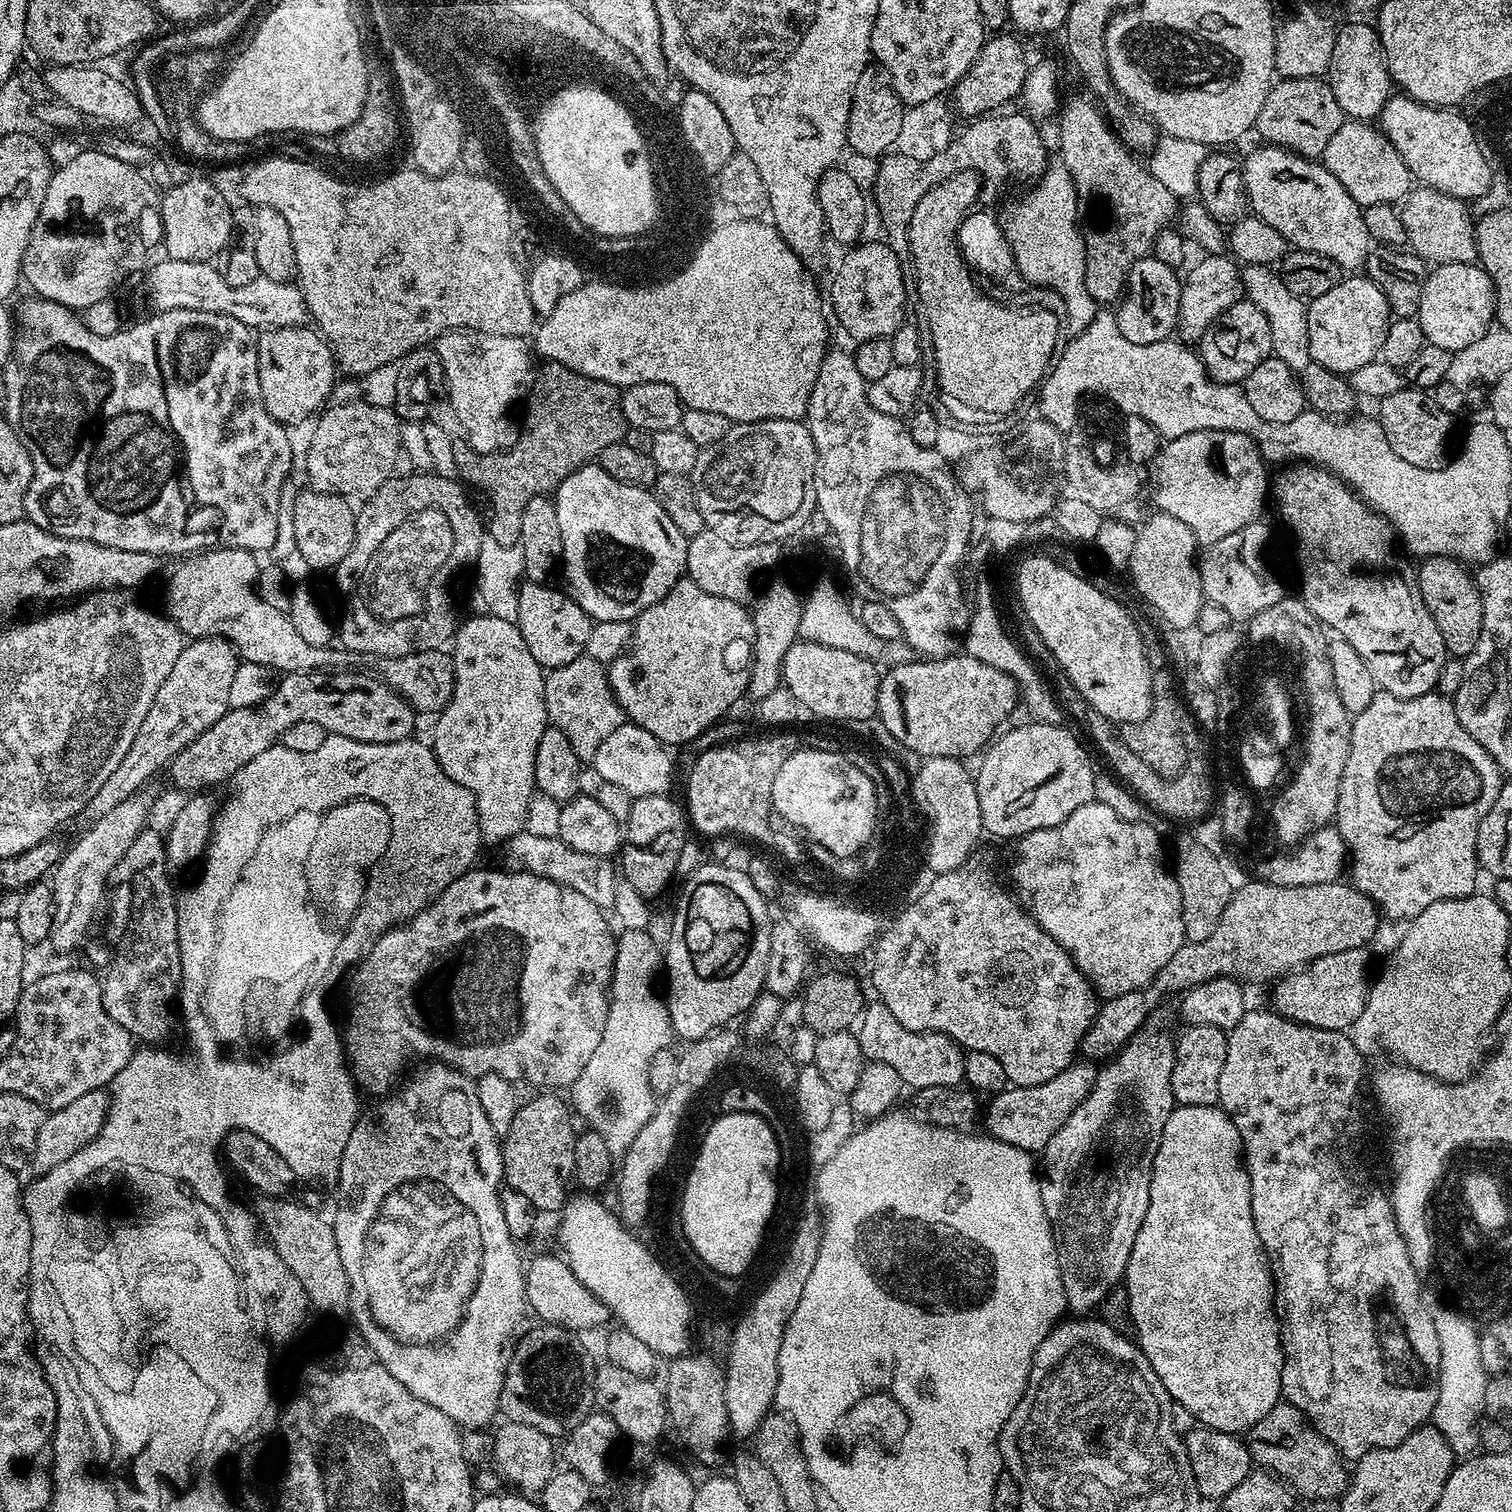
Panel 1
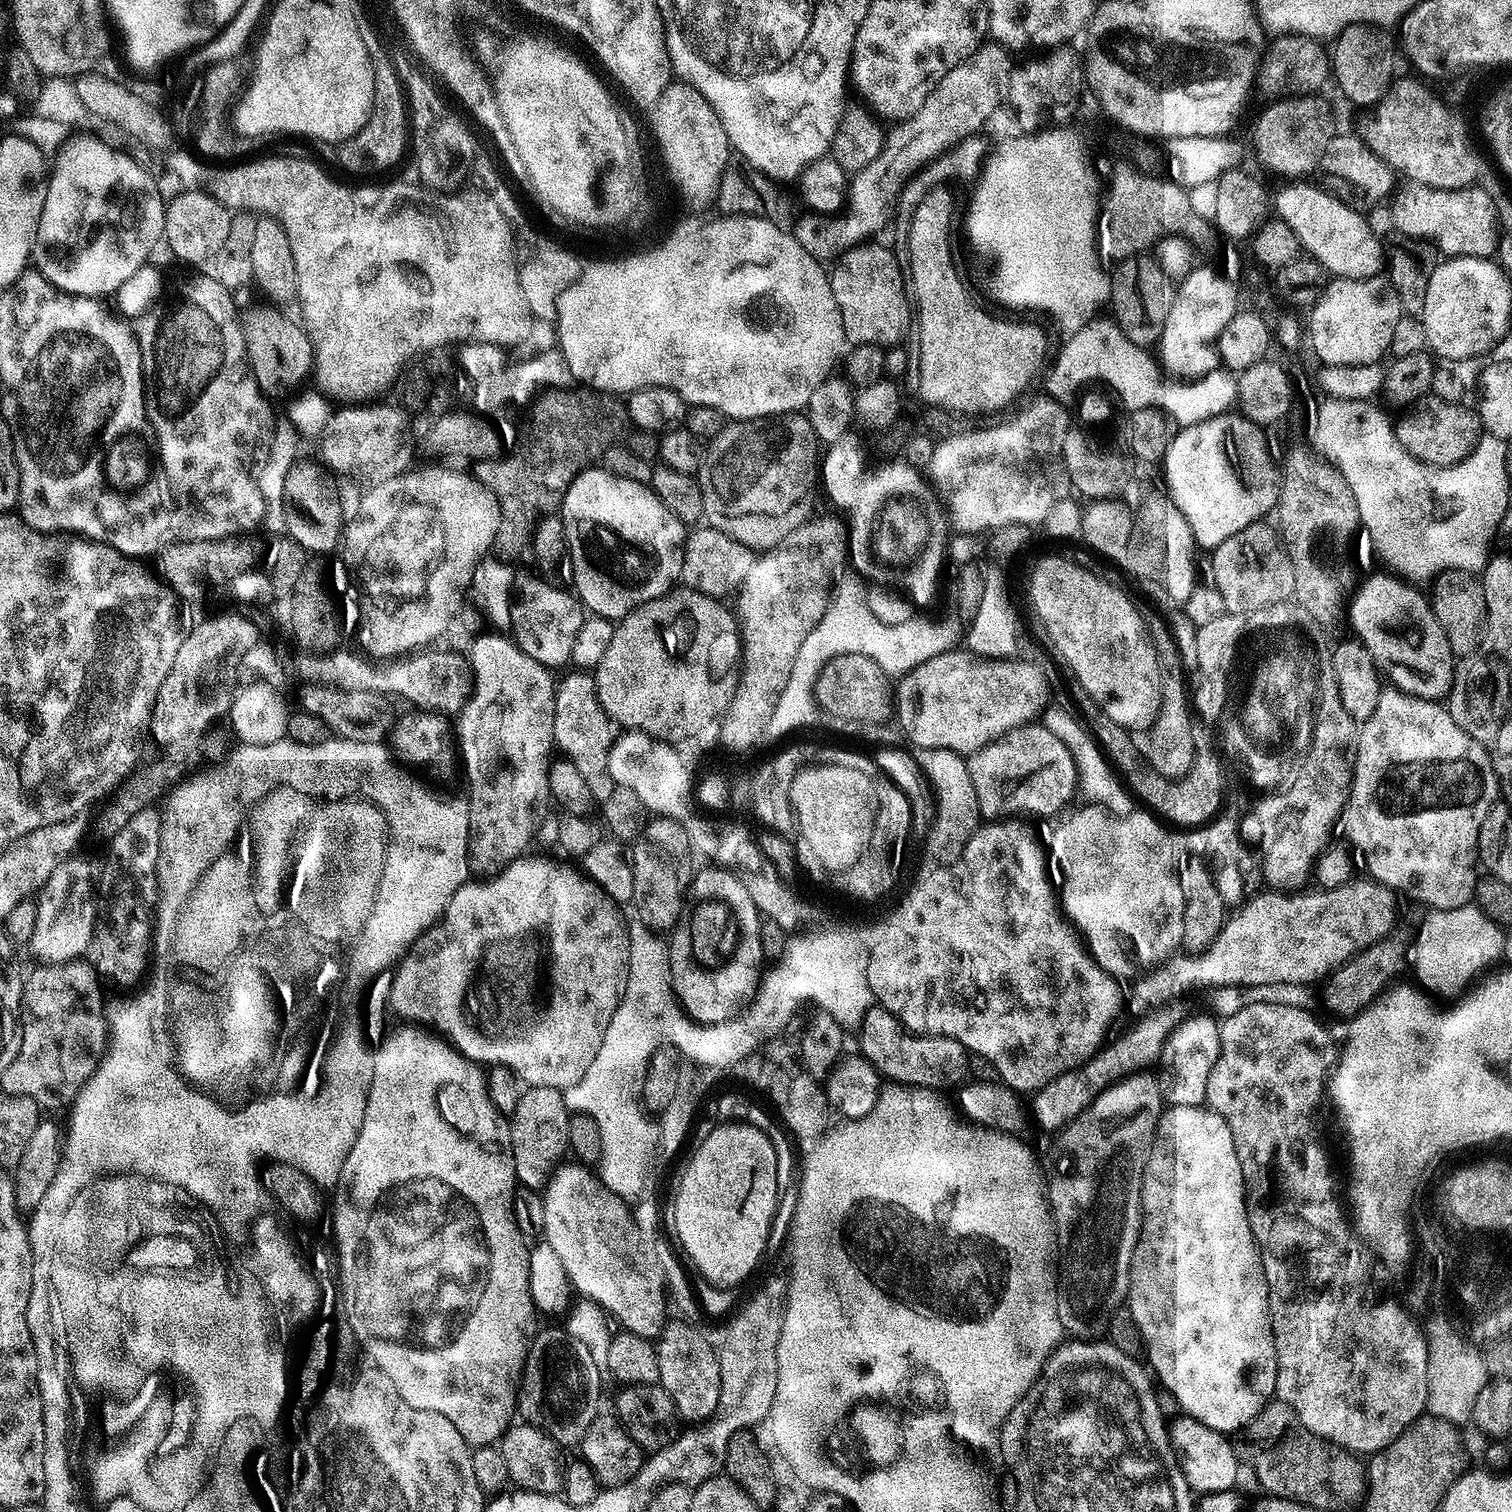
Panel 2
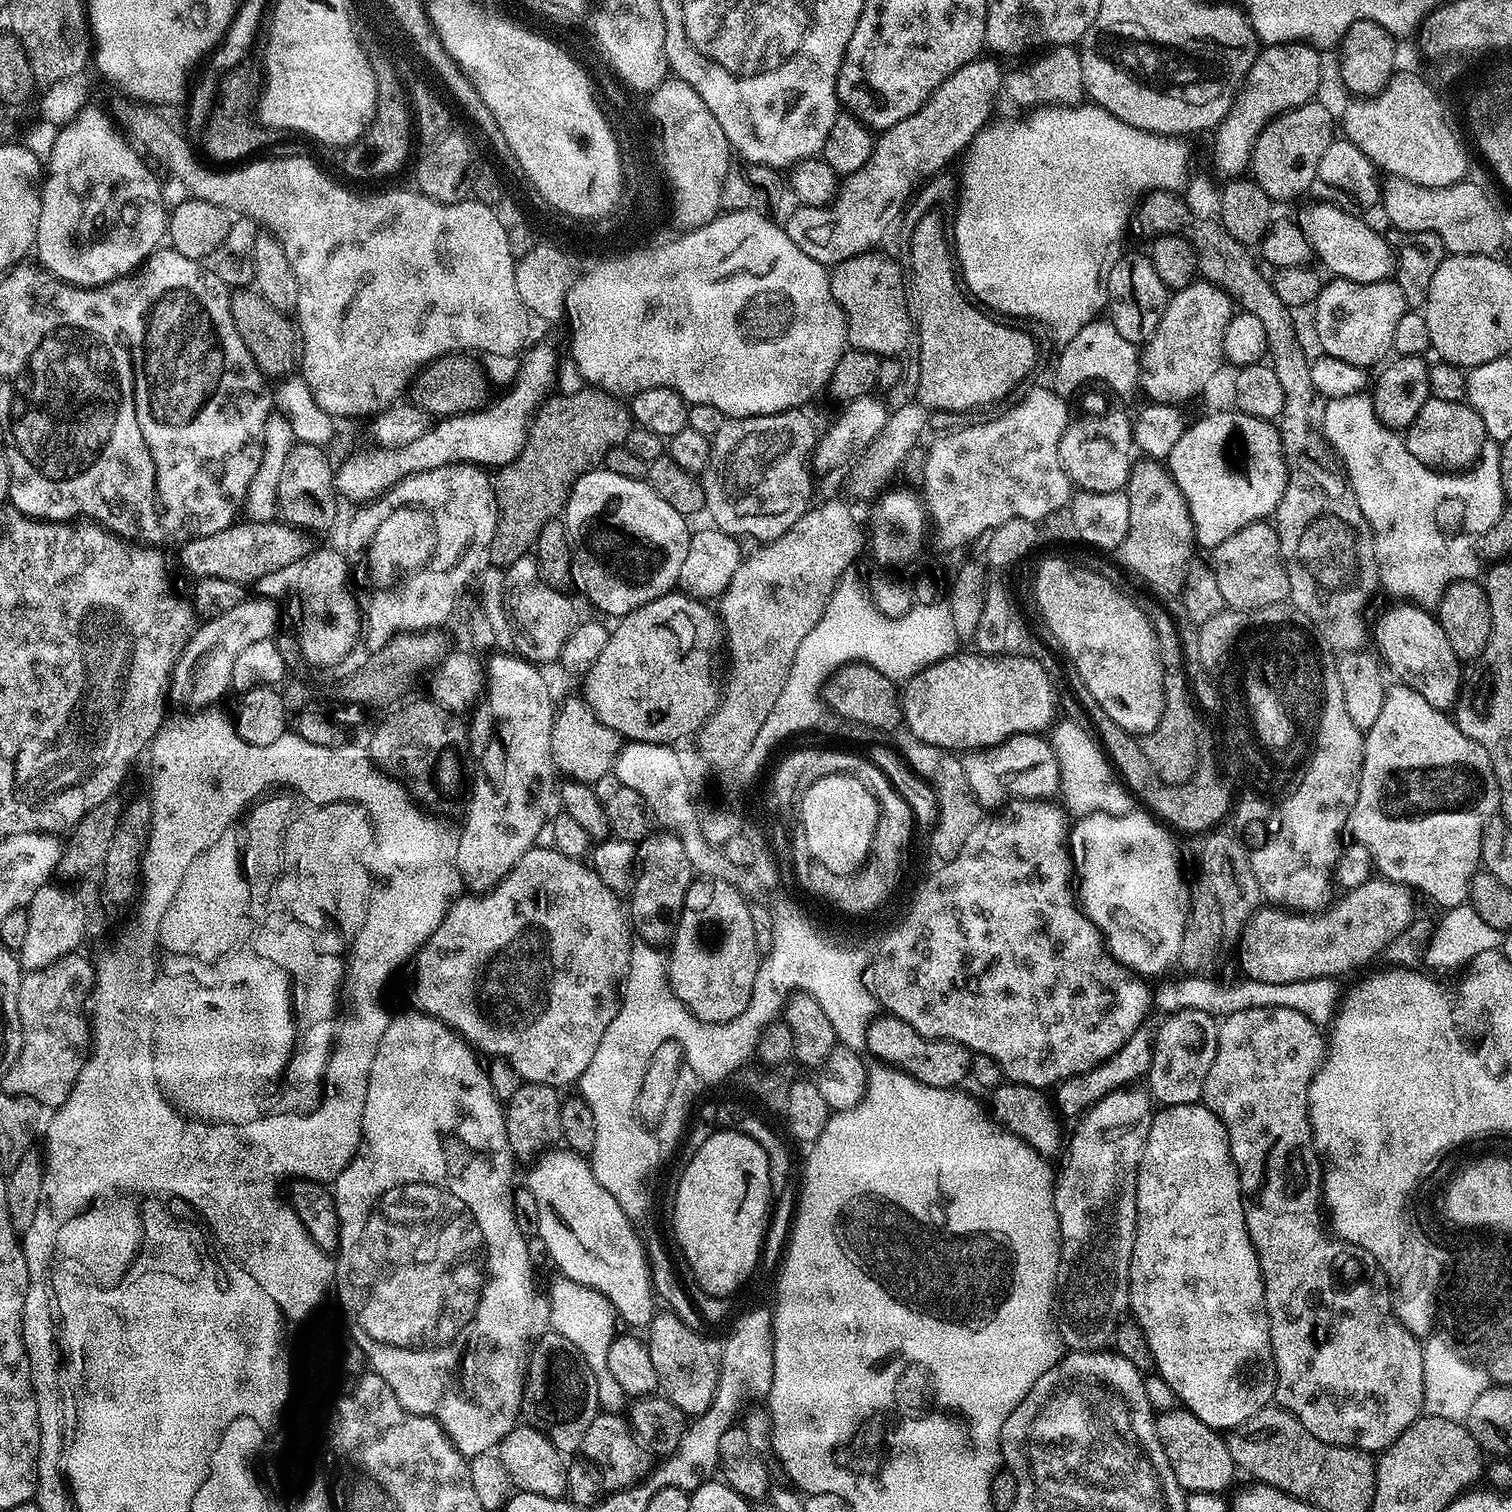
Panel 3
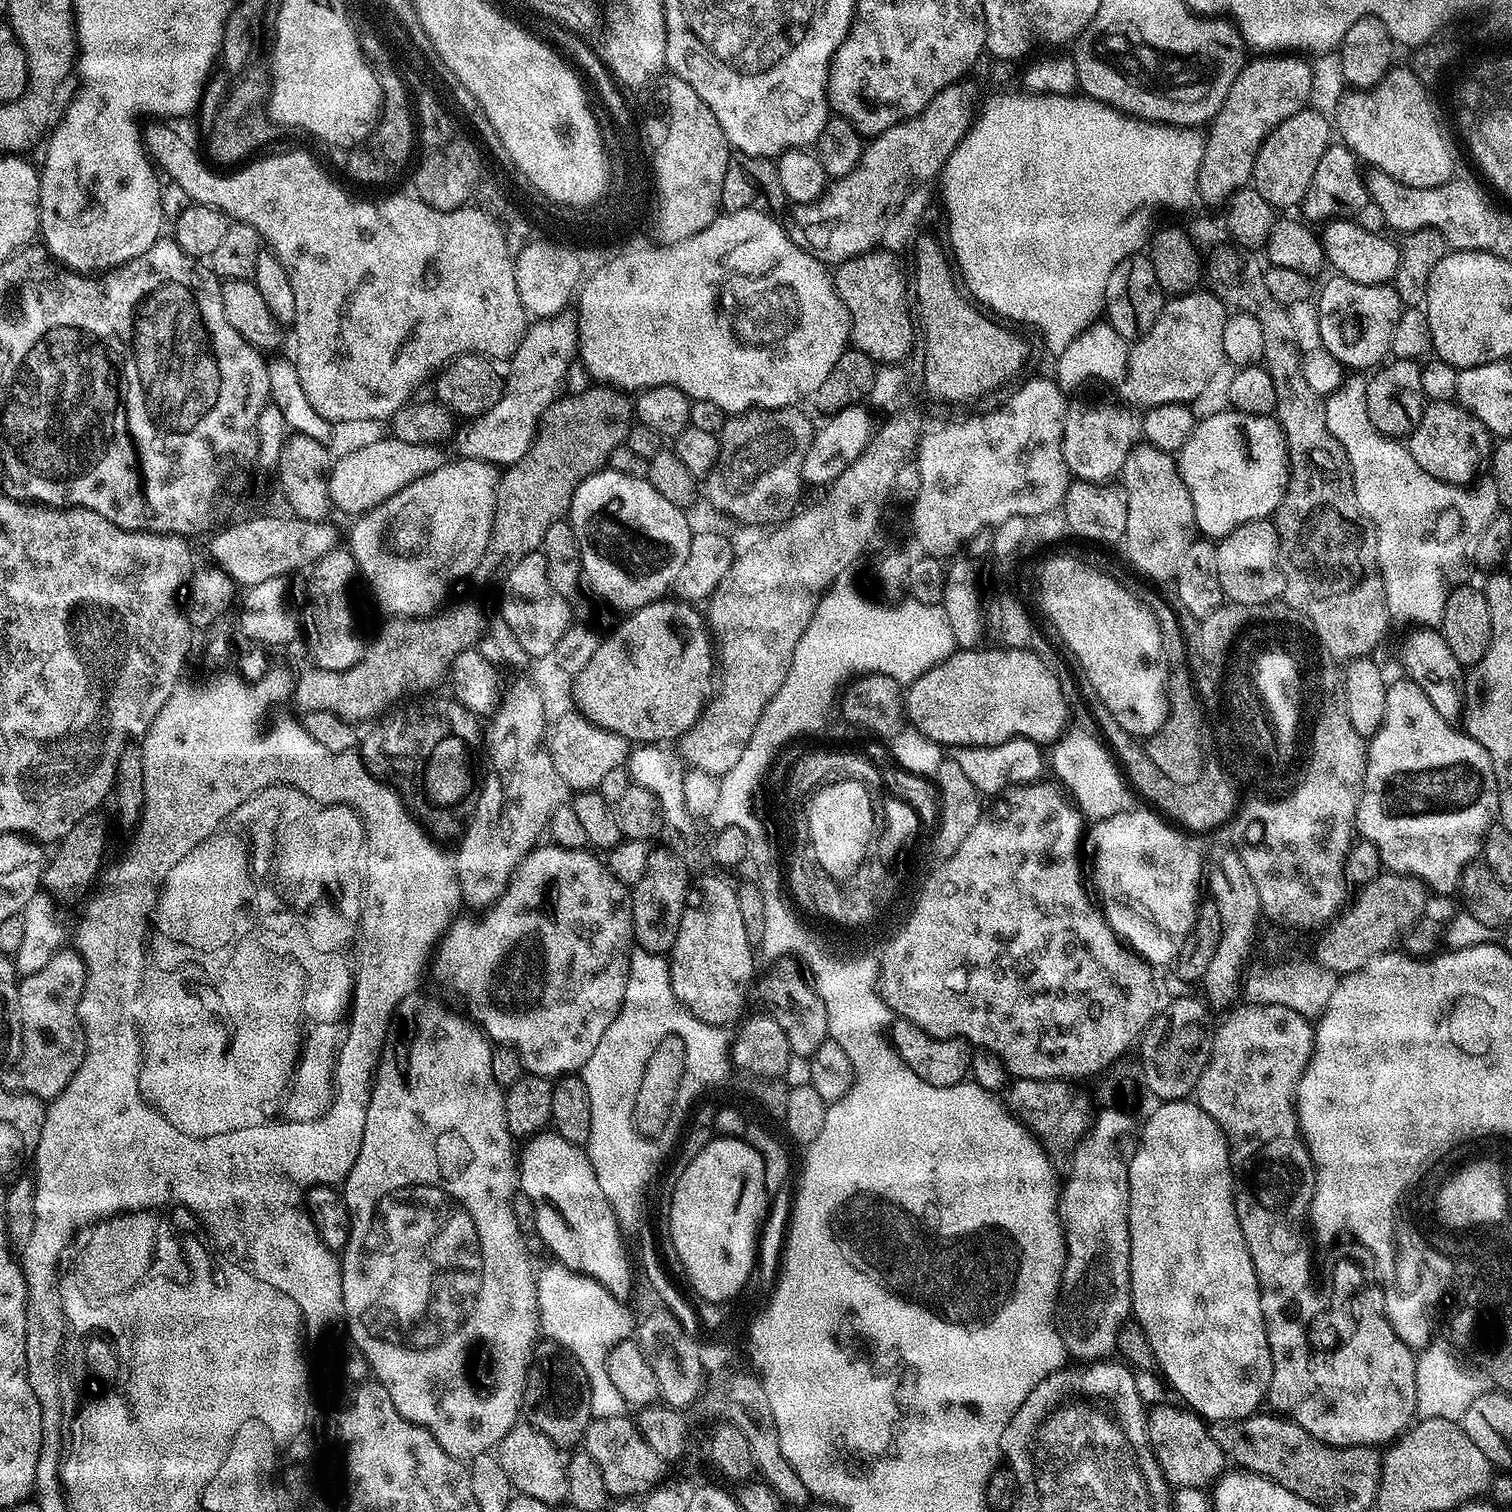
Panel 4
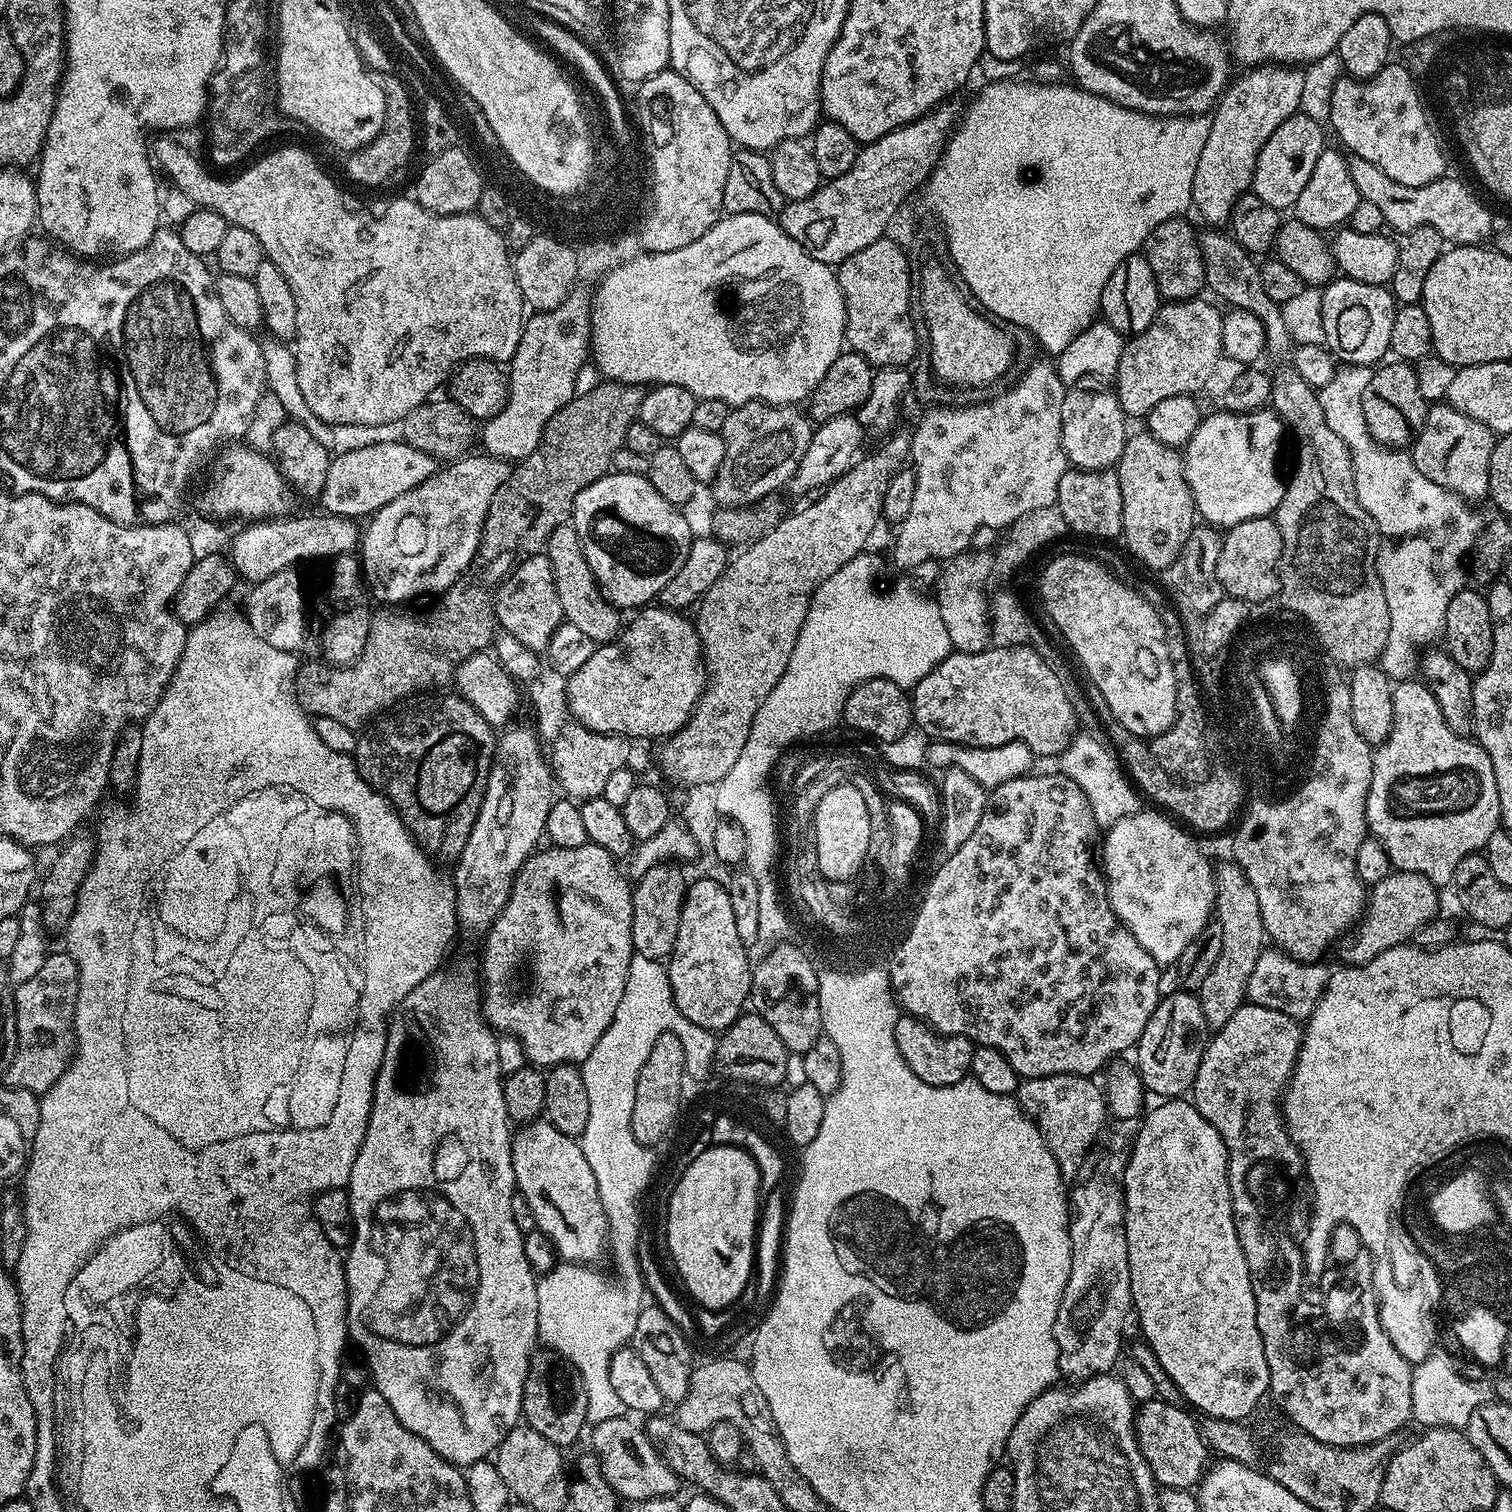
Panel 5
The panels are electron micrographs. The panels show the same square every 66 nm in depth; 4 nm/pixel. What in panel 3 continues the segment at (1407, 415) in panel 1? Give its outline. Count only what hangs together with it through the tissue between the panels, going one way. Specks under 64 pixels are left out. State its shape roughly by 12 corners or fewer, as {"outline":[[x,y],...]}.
{"outline":[[1429,398],[1404,445],[1445,474],[1477,463],[1482,418],[1466,402]]}

